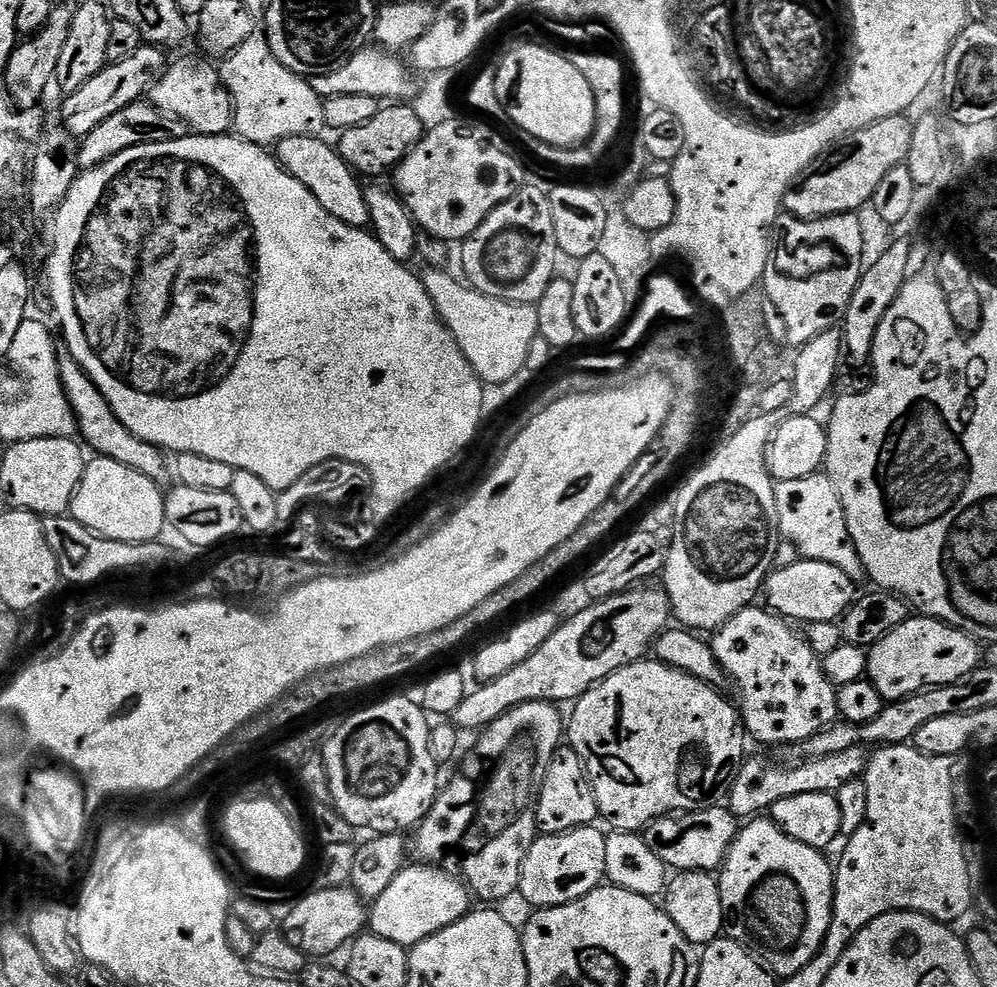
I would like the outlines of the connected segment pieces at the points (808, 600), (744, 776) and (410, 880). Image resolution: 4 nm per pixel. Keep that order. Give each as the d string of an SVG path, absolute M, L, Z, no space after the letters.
M798 558L792 565L777 568L768 574L762 589L763 599L767 607L777 616L783 616L789 622L801 620L804 626L839 621L846 609L858 595L857 585L838 566L830 566L830 562L805 560Z
M856 745L850 746L850 750L838 750L838 754L813 756L801 761L801 764L787 768L784 764L768 764L764 756L749 755L741 764L740 771L727 793L728 811L737 818L756 818L767 813L774 806L774 802L782 802L782 798L794 798L794 794L834 794L839 788L846 786L846 782L863 777L866 752L863 747Z
M423 862L409 863L371 905L371 935L405 946L420 944L428 936L438 934L446 926L468 915L468 900L470 893L467 884L453 873Z

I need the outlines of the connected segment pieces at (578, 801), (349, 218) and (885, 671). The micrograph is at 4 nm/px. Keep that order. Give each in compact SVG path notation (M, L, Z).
M571 746L556 749L550 766L540 781L540 793L536 796L536 827L541 833L556 836L559 832L573 832L576 828L595 825L598 820L596 799L588 771L579 754Z
M320 136L282 138L280 143L275 145L274 155L276 161L290 175L298 178L298 182L302 182L302 186L306 186L306 190L310 190L310 194L314 194L314 198L318 198L322 210L326 210L331 216L338 218L351 228L367 229L369 227L364 188L362 184L359 184L361 181L358 179L357 173L352 171L349 164L341 158L339 151L333 145L331 148L324 138Z
M916 614L872 645L868 652L866 678L886 702L904 700L924 689L957 684L971 675L981 663L980 648L981 645L966 633L933 616Z

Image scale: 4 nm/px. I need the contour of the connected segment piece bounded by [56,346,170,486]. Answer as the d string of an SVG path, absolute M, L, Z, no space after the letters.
M57 347L56 361L64 393L72 407L72 413L76 416L79 439L89 449L92 447L96 456L105 456L114 462L122 462L122 466L130 466L134 470L138 470L138 474L150 478L156 484L167 485L168 476L170 480L170 464L169 461L168 464L164 461L165 453L155 444L135 436L124 425L114 414L114 410L108 405L106 398L100 393L98 386L94 386L94 382L84 373L82 366L78 366L78 362L68 352L67 347Z

